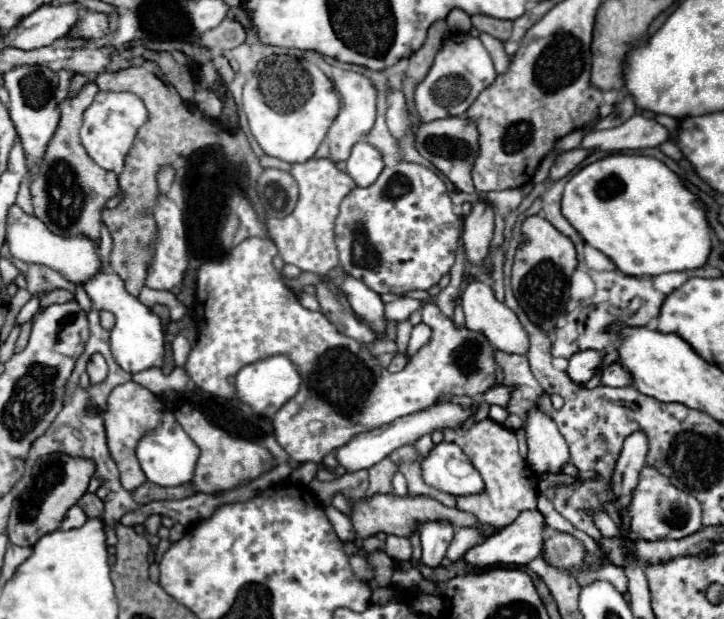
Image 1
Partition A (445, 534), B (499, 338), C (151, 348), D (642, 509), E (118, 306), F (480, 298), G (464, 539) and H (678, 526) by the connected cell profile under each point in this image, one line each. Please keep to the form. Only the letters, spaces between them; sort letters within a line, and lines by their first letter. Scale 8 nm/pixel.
A
B F
C E
D H
G

